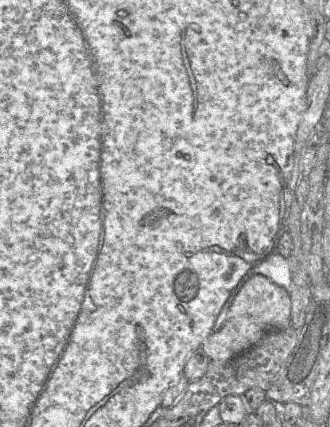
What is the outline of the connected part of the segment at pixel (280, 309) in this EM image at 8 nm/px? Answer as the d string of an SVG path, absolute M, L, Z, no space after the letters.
M263 275L248 276L236 294L227 318L217 332L212 332L201 348L215 362L226 362L257 344L268 332L291 326L291 300L288 291Z

